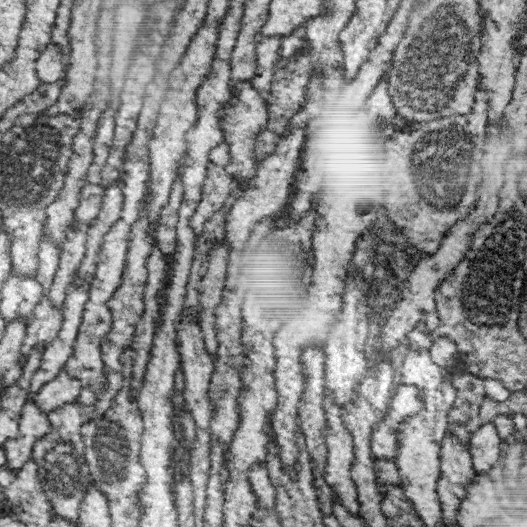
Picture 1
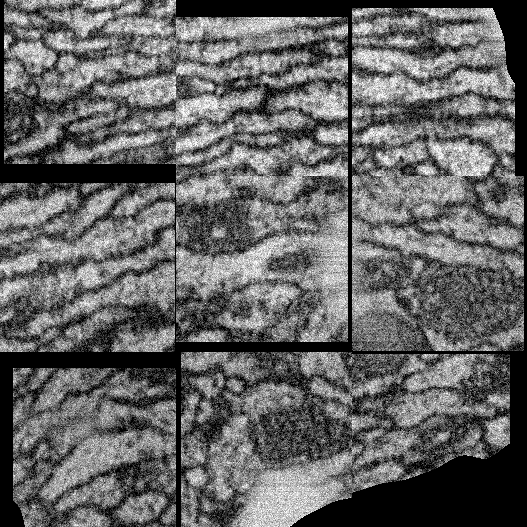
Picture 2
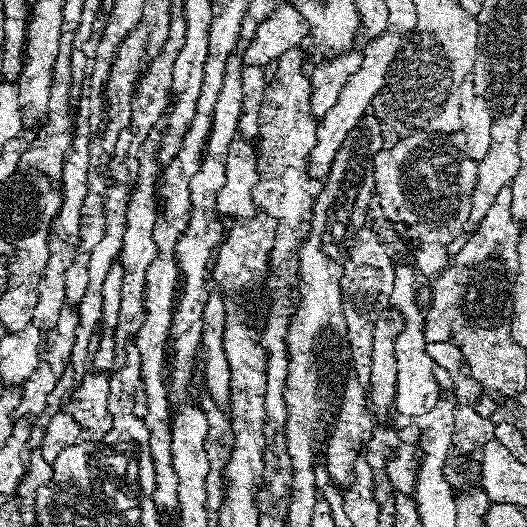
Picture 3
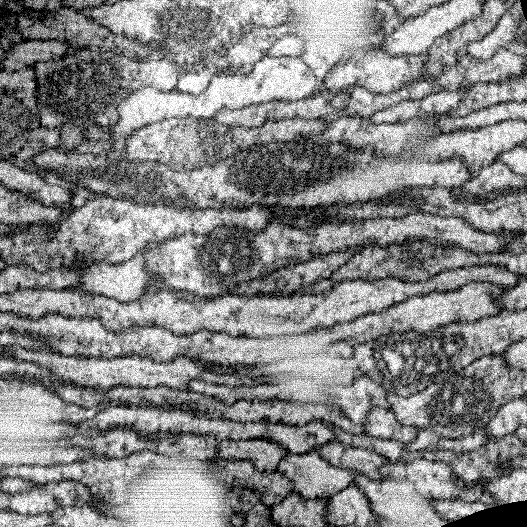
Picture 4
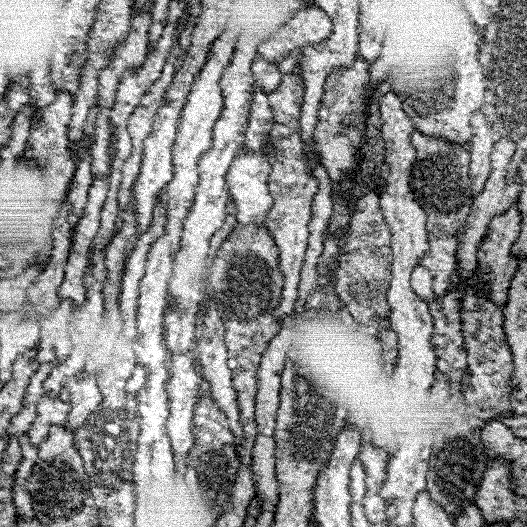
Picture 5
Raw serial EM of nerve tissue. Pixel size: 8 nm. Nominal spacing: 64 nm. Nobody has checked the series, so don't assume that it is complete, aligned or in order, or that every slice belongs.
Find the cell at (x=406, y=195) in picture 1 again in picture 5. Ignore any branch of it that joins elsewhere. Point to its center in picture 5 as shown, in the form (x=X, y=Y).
(x=441, y=178)

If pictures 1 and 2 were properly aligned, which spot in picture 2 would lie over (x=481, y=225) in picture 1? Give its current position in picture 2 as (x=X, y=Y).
(x=347, y=404)

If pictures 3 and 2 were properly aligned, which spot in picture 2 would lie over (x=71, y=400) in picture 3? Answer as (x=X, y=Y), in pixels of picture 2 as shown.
(x=64, y=57)

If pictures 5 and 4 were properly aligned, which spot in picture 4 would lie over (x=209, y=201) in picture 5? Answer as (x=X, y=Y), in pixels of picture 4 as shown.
(x=152, y=311)

